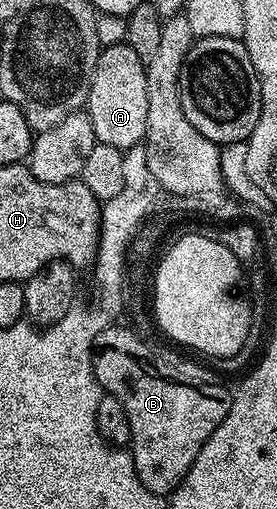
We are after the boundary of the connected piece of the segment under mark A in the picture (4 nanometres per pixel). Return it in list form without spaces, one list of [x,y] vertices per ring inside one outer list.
[[[126,41],[100,49],[85,112],[93,120],[93,132],[98,144],[109,144],[125,151],[140,145],[146,139],[149,116],[147,68],[145,60],[137,56],[137,52],[133,52]]]

